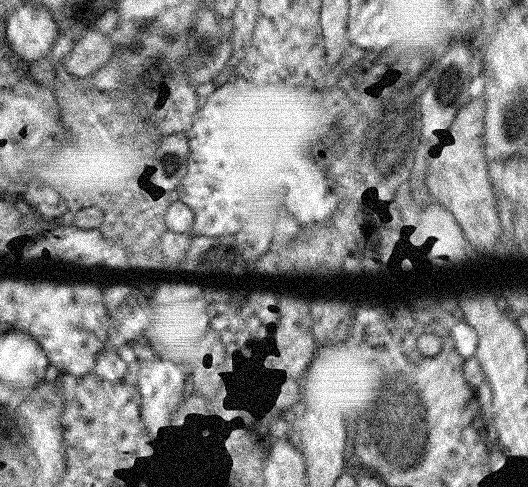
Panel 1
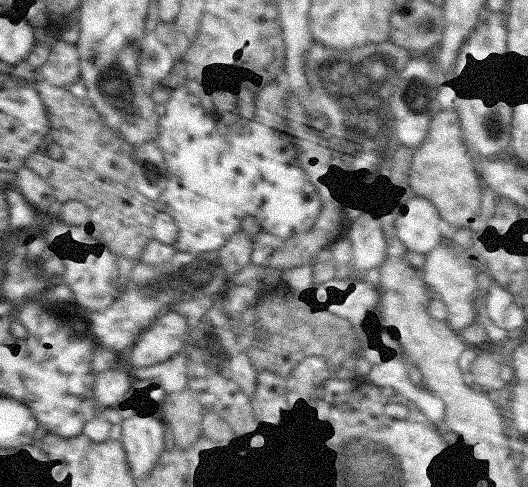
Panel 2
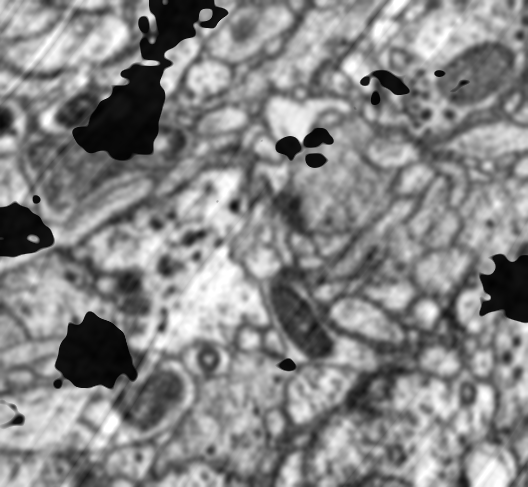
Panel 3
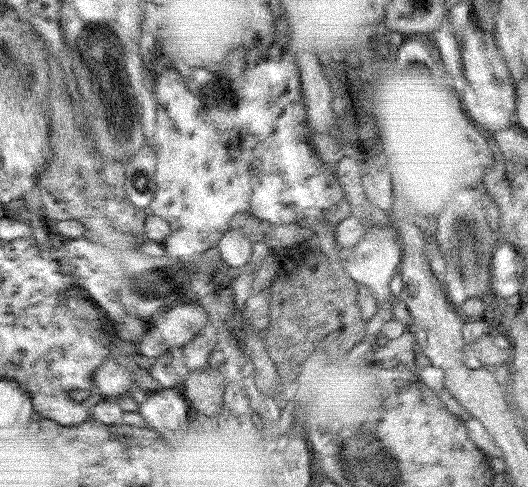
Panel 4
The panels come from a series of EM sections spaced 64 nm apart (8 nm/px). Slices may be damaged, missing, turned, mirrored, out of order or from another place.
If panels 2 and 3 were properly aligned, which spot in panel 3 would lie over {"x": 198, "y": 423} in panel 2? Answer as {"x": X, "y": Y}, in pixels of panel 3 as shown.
{"x": 451, "y": 248}

